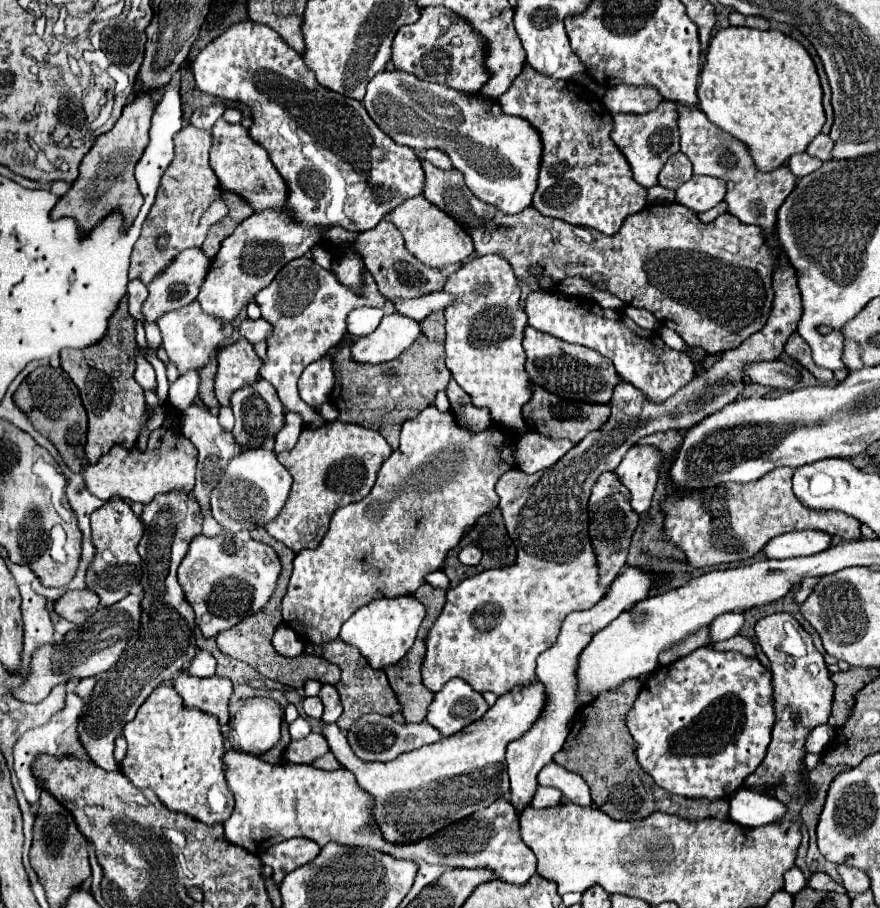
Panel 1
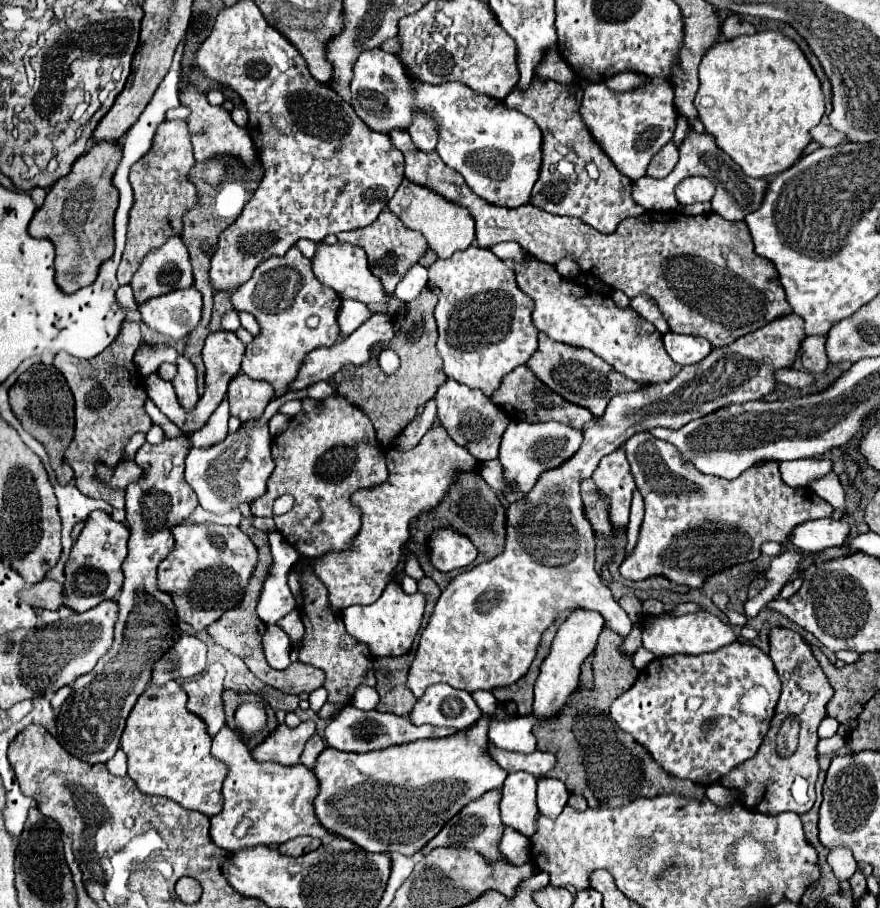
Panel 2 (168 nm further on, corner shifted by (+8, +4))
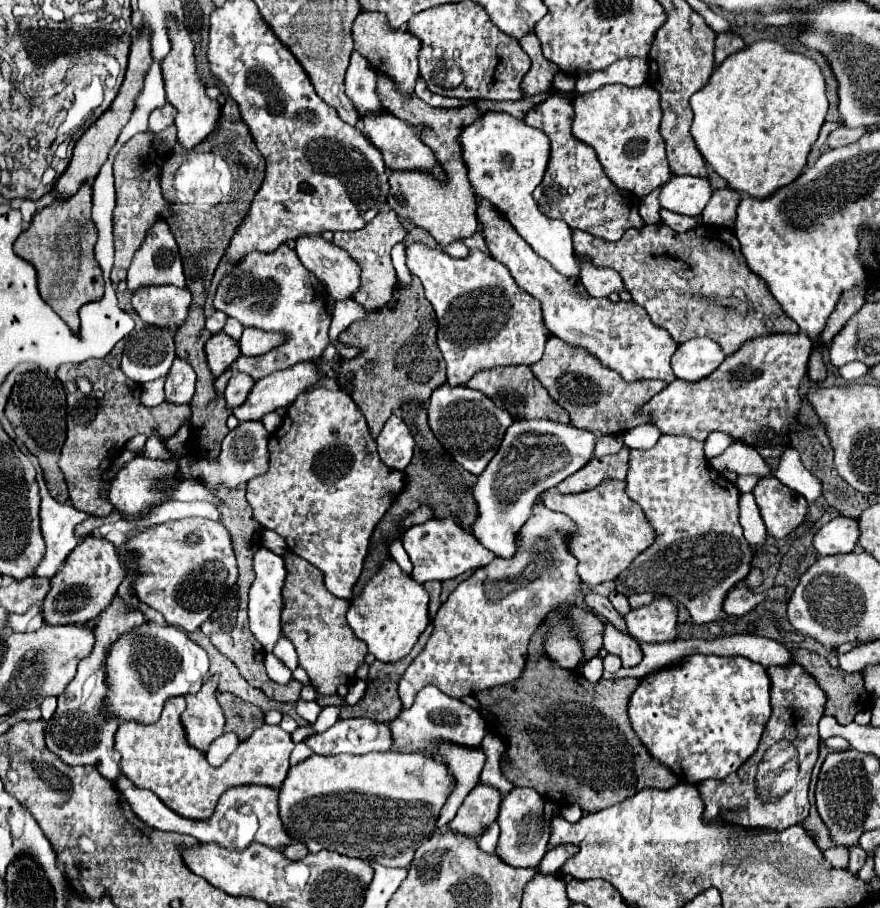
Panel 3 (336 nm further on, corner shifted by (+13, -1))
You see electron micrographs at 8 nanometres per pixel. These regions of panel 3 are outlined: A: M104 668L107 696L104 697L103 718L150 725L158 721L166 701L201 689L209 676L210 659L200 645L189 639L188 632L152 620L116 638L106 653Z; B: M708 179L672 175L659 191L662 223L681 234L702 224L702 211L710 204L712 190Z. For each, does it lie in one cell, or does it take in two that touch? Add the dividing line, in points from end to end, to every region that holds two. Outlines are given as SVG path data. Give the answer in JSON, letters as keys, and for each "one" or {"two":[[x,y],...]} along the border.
{"A":"one","B":{"two":[[662,208],[679,214],[701,216]]}}

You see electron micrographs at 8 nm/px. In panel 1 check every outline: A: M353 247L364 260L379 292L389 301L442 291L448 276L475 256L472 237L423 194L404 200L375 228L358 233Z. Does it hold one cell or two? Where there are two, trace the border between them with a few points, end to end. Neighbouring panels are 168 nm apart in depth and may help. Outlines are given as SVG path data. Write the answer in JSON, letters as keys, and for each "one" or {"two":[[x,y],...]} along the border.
{"A":{"two":[[386,218],[403,237],[405,247],[424,264],[431,267],[459,262],[461,264]]}}

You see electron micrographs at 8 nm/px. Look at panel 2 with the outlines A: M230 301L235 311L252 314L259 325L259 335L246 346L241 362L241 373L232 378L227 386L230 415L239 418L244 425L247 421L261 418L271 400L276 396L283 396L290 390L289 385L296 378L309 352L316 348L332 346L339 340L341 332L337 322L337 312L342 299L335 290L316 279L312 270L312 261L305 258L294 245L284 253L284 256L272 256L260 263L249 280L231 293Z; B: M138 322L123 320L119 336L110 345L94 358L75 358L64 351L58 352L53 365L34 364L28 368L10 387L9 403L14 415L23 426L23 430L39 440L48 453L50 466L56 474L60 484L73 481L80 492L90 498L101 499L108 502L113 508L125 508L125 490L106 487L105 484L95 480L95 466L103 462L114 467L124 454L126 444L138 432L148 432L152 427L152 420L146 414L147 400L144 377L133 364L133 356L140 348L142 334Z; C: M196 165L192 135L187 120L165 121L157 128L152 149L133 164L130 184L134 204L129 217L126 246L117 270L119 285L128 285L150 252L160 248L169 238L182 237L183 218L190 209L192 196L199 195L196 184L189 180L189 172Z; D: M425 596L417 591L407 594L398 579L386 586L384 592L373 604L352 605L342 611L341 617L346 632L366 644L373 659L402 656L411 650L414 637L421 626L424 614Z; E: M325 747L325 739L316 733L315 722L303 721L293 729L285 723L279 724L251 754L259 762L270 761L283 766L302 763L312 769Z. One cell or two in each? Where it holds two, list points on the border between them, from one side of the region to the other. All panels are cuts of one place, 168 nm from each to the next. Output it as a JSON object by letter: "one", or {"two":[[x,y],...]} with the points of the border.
{"A":{"two":[[241,373],[243,372],[249,377],[266,381],[276,395]]},"B":{"two":[[53,364],[63,375],[74,403],[73,437],[64,452],[73,470],[73,480]]},"C":"one","D":"one","E":{"two":[[315,732],[305,742],[299,762]]}}

